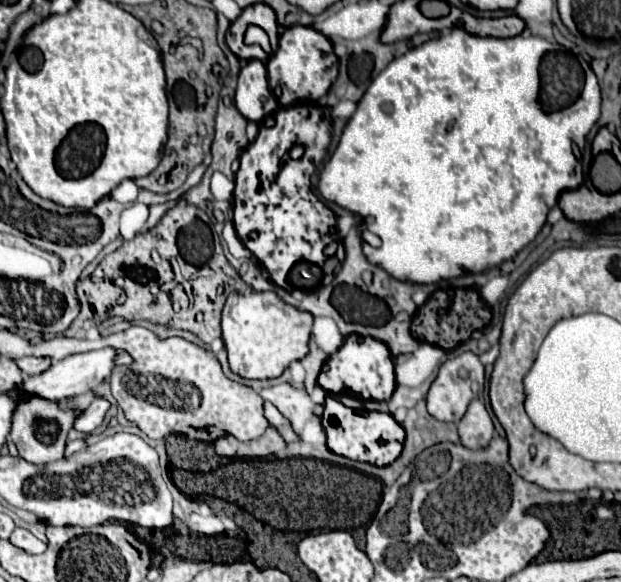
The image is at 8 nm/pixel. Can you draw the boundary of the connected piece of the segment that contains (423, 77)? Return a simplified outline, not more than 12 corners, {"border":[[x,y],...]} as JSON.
{"border":[[461,27],[371,81],[319,191],[437,283],[513,259],[600,117]]}

